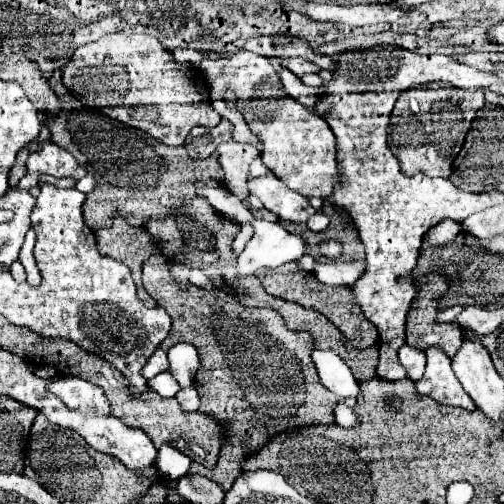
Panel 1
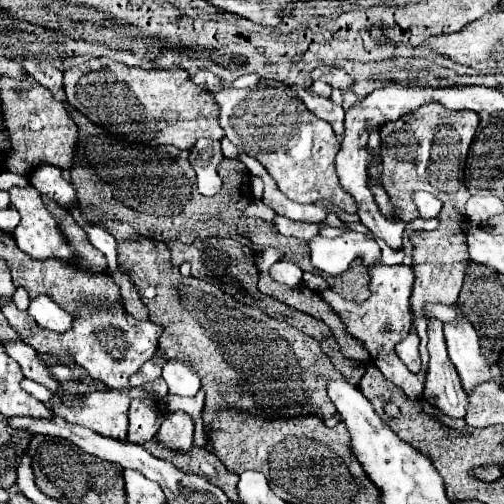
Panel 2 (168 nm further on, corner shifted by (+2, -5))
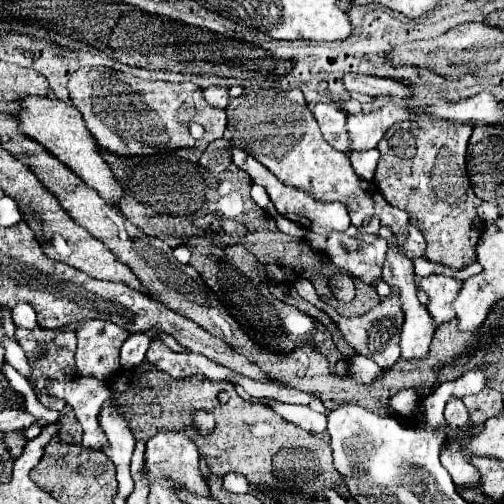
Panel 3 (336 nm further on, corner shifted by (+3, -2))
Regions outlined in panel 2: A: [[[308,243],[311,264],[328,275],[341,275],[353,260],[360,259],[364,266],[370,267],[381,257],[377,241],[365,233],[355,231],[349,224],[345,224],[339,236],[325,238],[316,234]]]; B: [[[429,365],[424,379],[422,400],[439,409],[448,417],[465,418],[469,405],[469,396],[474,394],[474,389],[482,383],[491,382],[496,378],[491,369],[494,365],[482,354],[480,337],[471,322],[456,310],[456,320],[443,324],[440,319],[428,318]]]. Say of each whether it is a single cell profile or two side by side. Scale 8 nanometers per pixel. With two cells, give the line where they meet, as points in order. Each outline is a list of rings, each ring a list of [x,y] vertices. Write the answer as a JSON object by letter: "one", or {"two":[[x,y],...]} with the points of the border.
{"A":"one","B":{"two":[[444,324],[443,336],[448,359],[460,379],[462,389],[468,396]]}}

